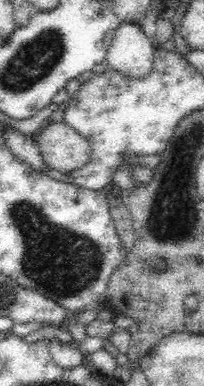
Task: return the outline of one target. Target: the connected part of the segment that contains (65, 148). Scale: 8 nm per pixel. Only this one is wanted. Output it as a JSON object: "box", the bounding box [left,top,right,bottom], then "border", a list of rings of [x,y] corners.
{"box":[36,121,91,174],"border":[[[51,121],[37,136],[36,146],[43,161],[50,167],[68,174],[82,168],[90,158],[91,144],[66,121]]]}

